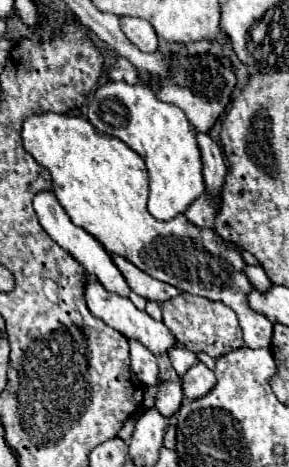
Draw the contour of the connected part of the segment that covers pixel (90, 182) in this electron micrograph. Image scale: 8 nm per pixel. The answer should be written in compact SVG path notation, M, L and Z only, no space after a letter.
M46 112L40 116L30 116L24 122L22 128L22 138L24 138L24 148L34 156L38 164L42 164L50 176L52 176L52 190L70 216L70 220L84 228L88 234L92 234L106 252L110 254L120 254L126 260L130 260L134 266L144 270L156 280L162 280L166 284L176 286L178 290L198 294L210 300L220 300L226 306L230 306L240 320L242 332L244 332L244 342L248 348L268 348L270 338L272 338L272 322L268 322L264 316L252 312L248 308L248 302L244 296L248 294L250 282L242 274L244 260L240 254L234 250L234 246L228 242L228 248L224 246L222 238L216 236L214 230L200 230L194 224L186 220L186 216L176 216L174 220L168 222L158 222L150 216L146 210L146 198L148 198L148 174L144 160L128 148L122 140L114 136L100 136L96 128L80 116L70 116L70 114L56 114L56 112Z

